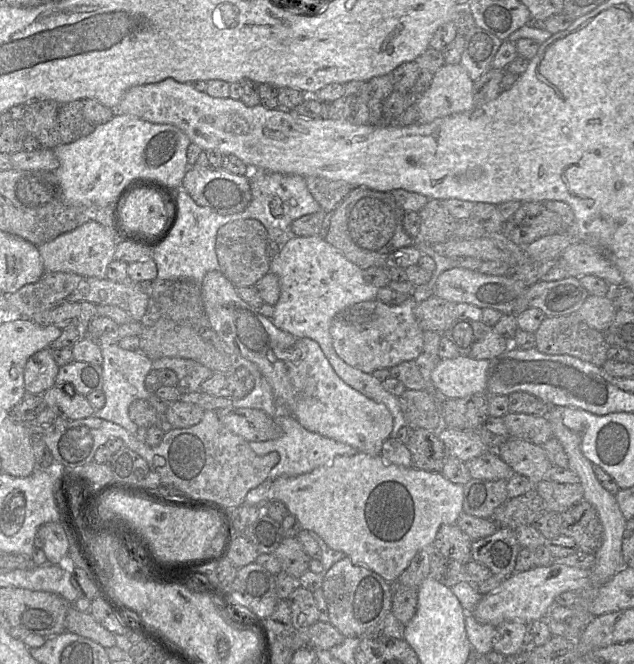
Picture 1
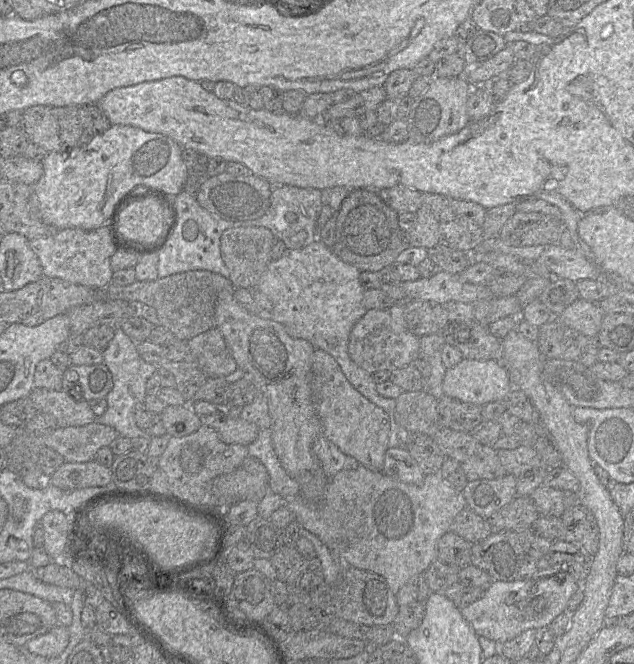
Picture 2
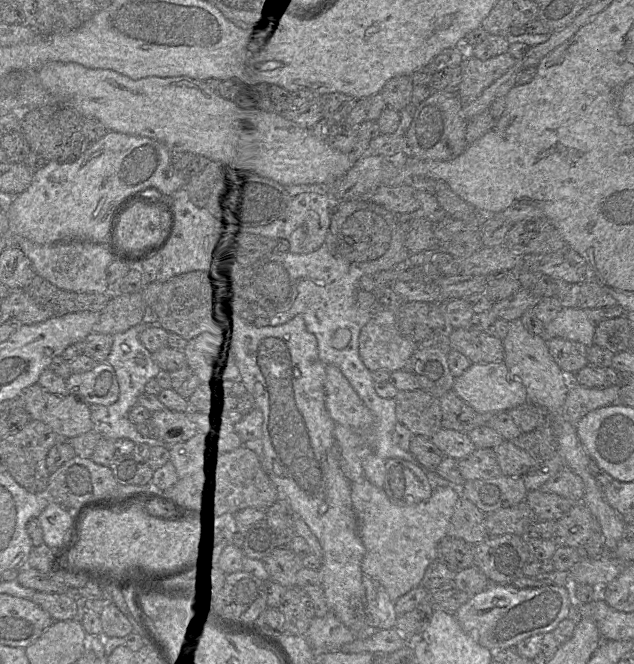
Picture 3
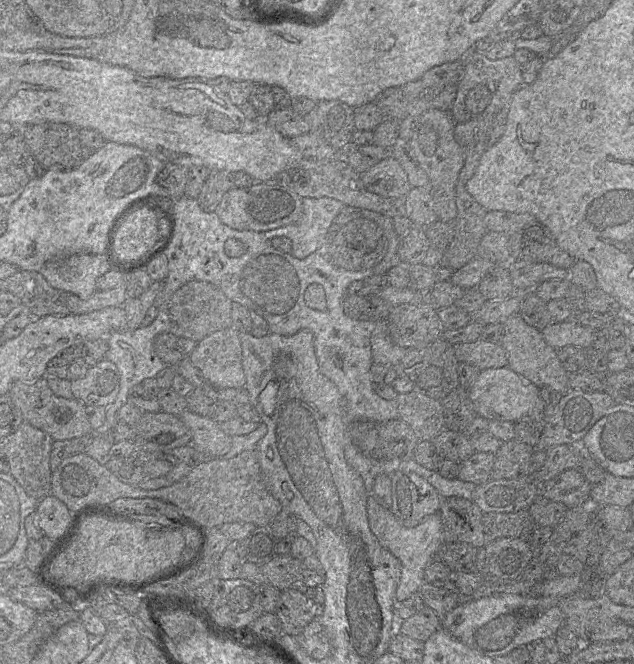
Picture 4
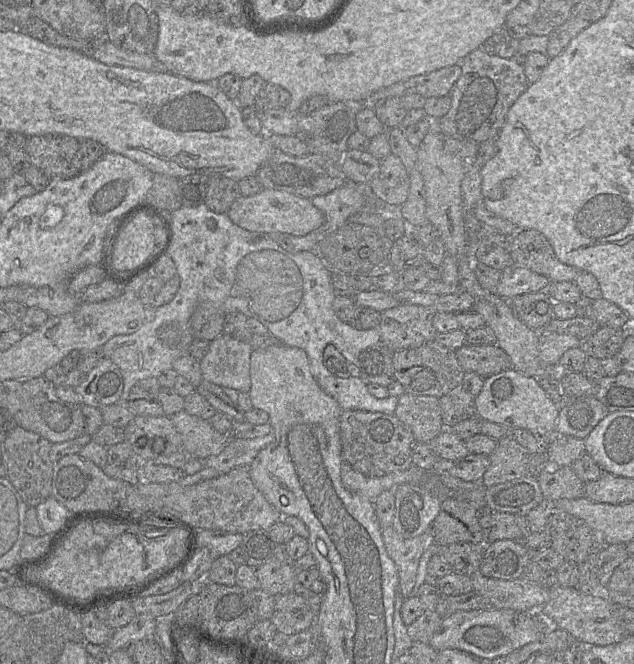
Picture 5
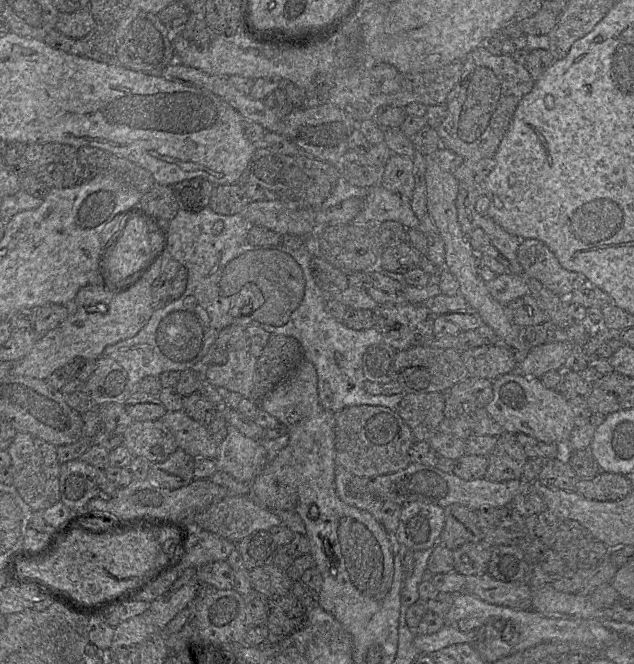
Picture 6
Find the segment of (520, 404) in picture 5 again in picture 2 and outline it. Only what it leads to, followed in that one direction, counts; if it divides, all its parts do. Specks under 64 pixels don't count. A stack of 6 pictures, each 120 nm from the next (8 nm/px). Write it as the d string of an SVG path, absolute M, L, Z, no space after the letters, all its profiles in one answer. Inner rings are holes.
M463 358L455 366L446 369L443 394L457 400L483 406L494 401L505 401L512 391L509 373L501 361L470 360Z

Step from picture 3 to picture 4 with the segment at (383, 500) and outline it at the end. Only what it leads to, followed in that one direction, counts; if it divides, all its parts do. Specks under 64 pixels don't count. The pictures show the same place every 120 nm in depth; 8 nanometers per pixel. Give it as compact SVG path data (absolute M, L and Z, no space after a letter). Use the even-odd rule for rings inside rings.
M374 496L367 498L367 517L369 527L382 547L389 550L401 563L401 577L395 593L397 603L419 592L425 582L425 568L432 561L443 541L443 529L440 514L433 513L425 517L414 527L403 526L393 513L381 506Z

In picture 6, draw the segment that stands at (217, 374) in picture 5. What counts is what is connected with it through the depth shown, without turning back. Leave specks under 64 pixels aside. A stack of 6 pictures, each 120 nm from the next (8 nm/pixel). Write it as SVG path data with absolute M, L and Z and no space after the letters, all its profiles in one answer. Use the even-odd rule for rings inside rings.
M247 349L233 350L228 353L224 364L204 369L203 377L215 387L223 387L248 398L254 384L256 360Z

